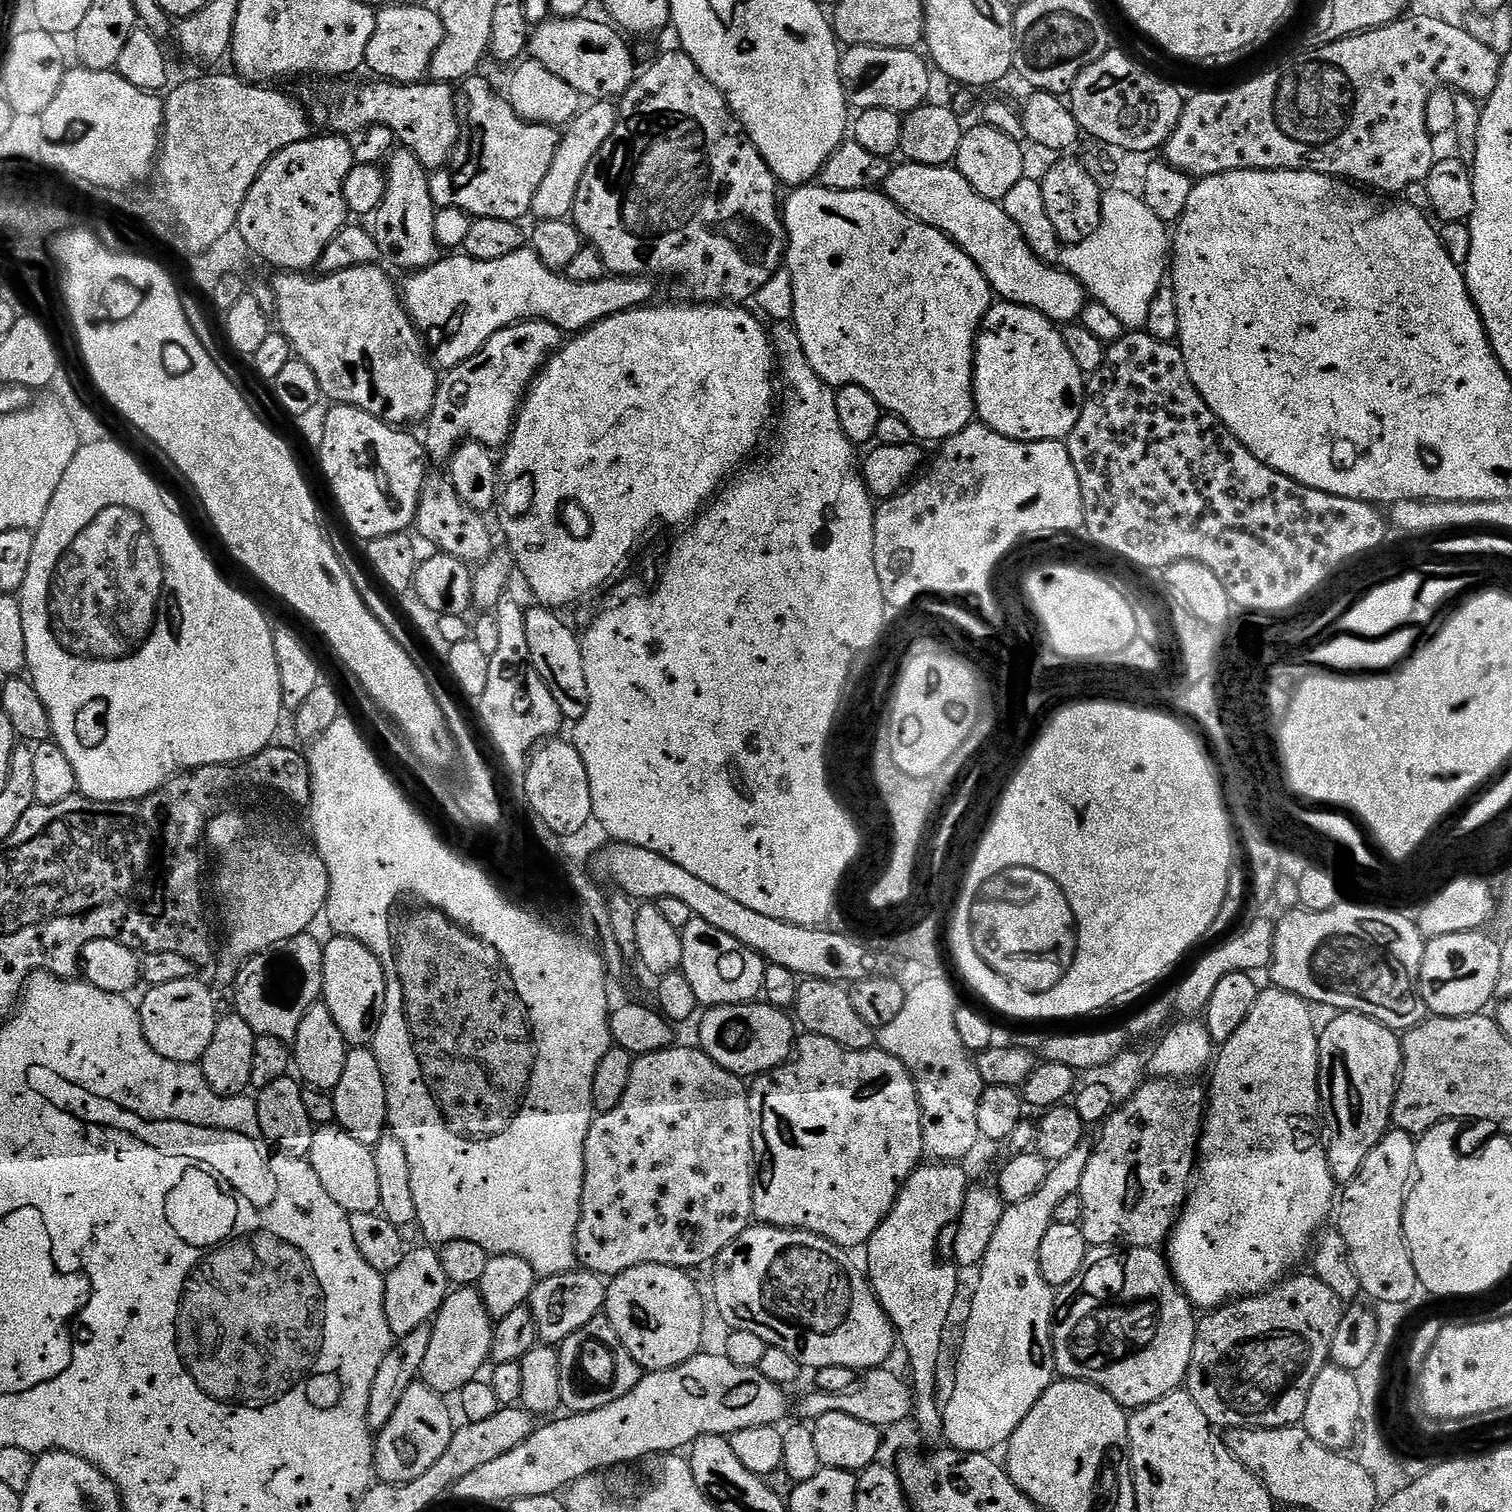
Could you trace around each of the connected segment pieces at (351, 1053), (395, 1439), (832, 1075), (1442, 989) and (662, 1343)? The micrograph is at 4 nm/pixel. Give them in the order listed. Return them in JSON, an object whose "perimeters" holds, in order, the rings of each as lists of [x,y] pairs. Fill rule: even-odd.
{"perimeters":[[[[349,1047],[346,1067],[342,1069],[342,1079],[331,1091],[336,1124],[350,1134],[350,1138],[358,1138],[358,1142],[375,1146],[386,1135],[388,1128],[388,1095],[386,1082],[382,1078],[382,1066],[378,1066],[378,1058],[371,1047]]],[[[417,1382],[406,1390],[406,1395],[402,1397],[402,1402],[398,1402],[398,1410],[386,1422],[386,1426],[379,1429],[374,1436],[374,1472],[377,1477],[385,1484],[409,1484],[442,1454],[446,1454],[446,1446],[450,1446],[450,1438],[454,1431],[452,1424],[452,1412],[448,1409],[448,1404],[443,1395],[435,1392],[430,1386],[423,1382]]],[[[801,1035],[798,1040],[798,1055],[780,1068],[764,1075],[755,1077],[751,1081],[748,1094],[750,1114],[752,1115],[752,1129],[754,1130],[754,1150],[756,1151],[756,1181],[754,1182],[754,1206],[752,1215],[761,1224],[769,1224],[775,1228],[797,1228],[800,1232],[813,1232],[830,1242],[834,1242],[845,1250],[853,1250],[867,1245],[868,1239],[878,1230],[884,1217],[890,1214],[896,1205],[896,1199],[904,1184],[912,1177],[912,1173],[921,1167],[925,1159],[924,1151],[924,1115],[920,1113],[920,1099],[912,1076],[890,1054],[883,1052],[879,1046],[873,1046],[855,1052],[849,1048],[838,1046],[838,1042],[830,1042],[830,1038],[821,1036]]],[[[1483,931],[1459,932],[1445,936],[1433,936],[1424,948],[1422,970],[1420,971],[1420,996],[1432,1016],[1446,1018],[1462,1018],[1463,1016],[1479,1016],[1485,1011],[1488,1003],[1493,1003],[1498,986],[1498,970],[1500,969],[1501,945],[1496,944]]],[[[647,1264],[634,1266],[611,1277],[603,1315],[607,1316],[614,1334],[622,1338],[622,1346],[626,1346],[626,1350],[634,1358],[634,1362],[640,1364],[641,1369],[657,1372],[673,1368],[703,1349],[700,1347],[704,1344],[704,1300],[700,1297],[699,1286],[688,1276],[691,1275],[683,1268]]]]}

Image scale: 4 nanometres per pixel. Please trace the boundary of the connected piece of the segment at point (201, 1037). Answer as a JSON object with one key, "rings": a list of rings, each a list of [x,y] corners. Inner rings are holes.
{"rings":[[[193,978],[182,982],[166,982],[166,986],[149,987],[147,991],[144,1001],[138,1004],[146,1042],[150,1042],[150,1046],[162,1054],[162,1058],[170,1058],[174,1062],[194,1064],[203,1061],[206,1046],[210,1046],[210,1038],[214,1038],[218,1019],[216,1000],[211,990],[200,978]]]}

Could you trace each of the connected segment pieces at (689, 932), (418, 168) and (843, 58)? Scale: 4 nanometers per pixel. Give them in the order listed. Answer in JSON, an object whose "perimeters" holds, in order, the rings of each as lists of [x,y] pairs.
{"perimeters":[[[[693,916],[680,933],[682,938],[682,962],[680,971],[686,982],[694,990],[697,1005],[705,1009],[731,1004],[753,1003],[764,990],[764,970],[766,961],[754,950],[742,946],[738,938],[702,922],[702,918]]],[[[397,147],[387,157],[386,194],[374,213],[374,235],[381,257],[385,261],[396,260],[397,266],[408,268],[409,273],[429,268],[438,259],[438,245],[434,238],[434,218],[438,209],[432,202],[429,179],[429,169],[420,165],[419,158],[408,148]]],[[[878,46],[845,47],[840,54],[840,81],[844,87],[844,93],[846,94],[849,105],[856,110],[874,110],[875,108],[881,108],[882,110],[890,110],[891,112],[899,112],[901,114],[907,114],[914,111],[915,108],[921,108],[929,99],[928,91],[932,88],[932,76],[928,73],[928,68],[930,69],[929,61],[923,55],[920,57],[918,53],[919,51],[911,48],[879,48]]]]}

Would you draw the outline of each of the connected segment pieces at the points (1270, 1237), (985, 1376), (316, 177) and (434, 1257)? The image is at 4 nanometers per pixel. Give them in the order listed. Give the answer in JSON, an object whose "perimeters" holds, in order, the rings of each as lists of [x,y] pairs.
{"perimeters":[[[[1275,986],[1265,987],[1260,993],[1260,997],[1254,1002],[1254,1010],[1250,1010],[1250,1018],[1246,1018],[1246,1022],[1242,1022],[1242,1026],[1238,1026],[1238,1030],[1234,1033],[1234,1038],[1230,1038],[1219,1049],[1218,1055],[1214,1060],[1214,1067],[1212,1072],[1212,1088],[1210,1084],[1210,1091],[1206,1096],[1206,1115],[1204,1118],[1204,1126],[1202,1129],[1202,1172],[1204,1168],[1204,1177],[1199,1177],[1198,1187],[1189,1195],[1187,1204],[1184,1205],[1183,1213],[1178,1223],[1172,1229],[1172,1235],[1168,1237],[1166,1241],[1166,1259],[1168,1261],[1168,1267],[1172,1269],[1172,1274],[1176,1278],[1176,1284],[1188,1295],[1188,1301],[1192,1303],[1197,1309],[1200,1310],[1215,1310],[1220,1307],[1221,1304],[1227,1304],[1234,1300],[1239,1300],[1246,1296],[1257,1296],[1260,1292],[1267,1292],[1270,1288],[1275,1288],[1281,1280],[1291,1277],[1293,1273],[1297,1271],[1296,1268],[1300,1263],[1309,1259],[1310,1253],[1314,1248],[1314,1241],[1321,1235],[1324,1223],[1328,1220],[1328,1215],[1333,1215],[1334,1205],[1338,1200],[1338,1182],[1332,1177],[1332,1171],[1330,1170],[1330,1162],[1328,1161],[1328,1149],[1326,1147],[1325,1137],[1322,1135],[1322,1109],[1320,1106],[1320,1038],[1318,1035],[1318,1024],[1312,1021],[1313,1009],[1310,1007],[1309,1001],[1301,998],[1301,996],[1295,996],[1290,994],[1286,990],[1277,988]]],[[[1085,1142],[1078,1146],[1078,1150],[1074,1150],[1067,1158],[1055,1161],[1048,1169],[1048,1177],[1046,1182],[1042,1182],[1042,1186],[1035,1192],[1030,1194],[1030,1198],[1025,1198],[1023,1202],[1010,1204],[1005,1207],[1002,1214],[1002,1222],[998,1222],[998,1230],[994,1230],[994,1239],[990,1241],[990,1250],[986,1250],[984,1260],[980,1263],[980,1281],[978,1282],[978,1290],[974,1294],[974,1302],[970,1306],[970,1318],[968,1323],[962,1329],[964,1341],[960,1344],[960,1361],[956,1364],[956,1389],[952,1392],[952,1397],[949,1398],[948,1404],[943,1405],[944,1413],[944,1430],[942,1433],[943,1439],[948,1439],[947,1443],[955,1448],[958,1452],[982,1452],[985,1454],[991,1453],[991,1448],[1007,1445],[1009,1438],[1014,1434],[1014,1430],[1018,1430],[1018,1426],[1022,1422],[1022,1418],[1026,1418],[1026,1414],[1030,1414],[1030,1410],[1034,1410],[1034,1406],[1038,1402],[1038,1398],[1042,1398],[1042,1394],[1046,1394],[1048,1387],[1057,1379],[1058,1373],[1056,1363],[1054,1362],[1054,1346],[1052,1345],[1052,1325],[1054,1317],[1058,1312],[1058,1296],[1046,1282],[1046,1278],[1042,1278],[1042,1270],[1038,1266],[1038,1250],[1042,1246],[1042,1238],[1046,1238],[1046,1230],[1050,1230],[1050,1226],[1054,1223],[1056,1215],[1056,1207],[1063,1200],[1077,1195],[1082,1182],[1082,1174],[1086,1174],[1086,1165],[1090,1162],[1090,1154],[1092,1153],[1093,1145]]],[[[340,134],[320,135],[324,136],[313,135],[274,154],[258,174],[254,186],[250,186],[246,202],[242,202],[238,227],[246,240],[249,253],[256,255],[257,252],[266,263],[288,274],[315,269],[322,258],[322,250],[326,250],[328,243],[345,227],[347,220],[344,219],[350,216],[344,201],[344,183],[356,164],[353,141]]],[[[423,1246],[405,1251],[401,1265],[384,1276],[384,1301],[386,1322],[390,1322],[393,1337],[414,1334],[414,1330],[425,1327],[436,1319],[440,1307],[449,1294],[450,1285],[446,1270],[442,1270],[439,1251],[432,1246]]]]}

